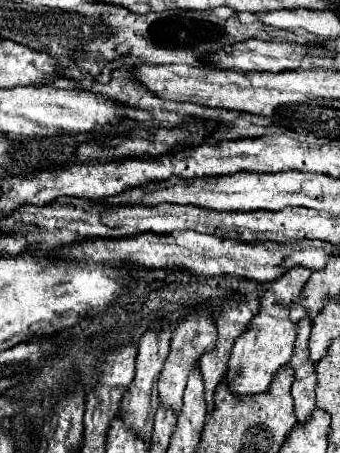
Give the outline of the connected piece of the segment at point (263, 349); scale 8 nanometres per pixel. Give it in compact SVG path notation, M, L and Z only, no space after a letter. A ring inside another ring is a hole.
M290 269L286 277L264 283L264 297L260 299L260 311L252 317L250 329L238 337L228 361L226 385L234 395L258 395L266 393L276 371L280 371L292 357L296 339L296 325L290 321L290 305L300 299L302 287L310 277L310 269ZM278 293L278 297L276 297Z

